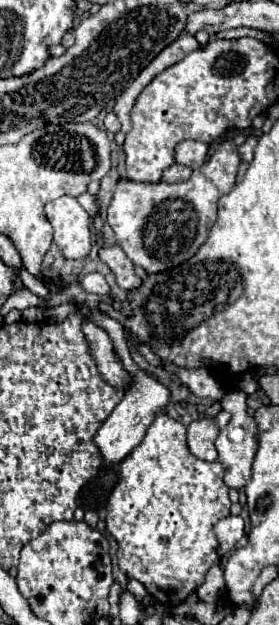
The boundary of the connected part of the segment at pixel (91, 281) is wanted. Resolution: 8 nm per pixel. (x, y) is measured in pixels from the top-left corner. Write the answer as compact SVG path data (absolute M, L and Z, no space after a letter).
M88 272L88 274L80 280L80 286L82 286L86 292L94 292L94 294L98 294L98 296L108 296L108 294L110 294L108 282L106 282L104 276L98 274L98 272Z

